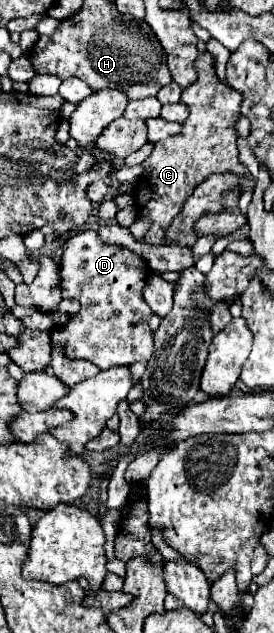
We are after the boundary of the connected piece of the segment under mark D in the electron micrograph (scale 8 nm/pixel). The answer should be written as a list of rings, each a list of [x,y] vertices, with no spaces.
[[[82,229],[64,243],[60,261],[60,289],[64,299],[78,299],[82,309],[70,321],[52,331],[52,341],[68,341],[68,357],[86,359],[100,369],[116,365],[130,367],[136,361],[152,357],[154,341],[148,327],[154,315],[142,299],[142,287],[148,279],[148,263],[120,245],[108,245],[98,239],[96,229]]]

